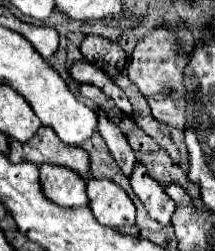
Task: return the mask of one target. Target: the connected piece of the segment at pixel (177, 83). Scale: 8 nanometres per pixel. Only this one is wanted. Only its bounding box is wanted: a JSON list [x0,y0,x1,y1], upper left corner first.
[128,28,188,130]

